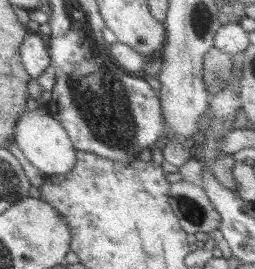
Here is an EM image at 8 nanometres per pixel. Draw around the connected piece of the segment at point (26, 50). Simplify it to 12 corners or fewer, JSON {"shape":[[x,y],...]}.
{"shape":[[31,32],[21,43],[20,61],[36,80],[50,66],[46,38]]}

